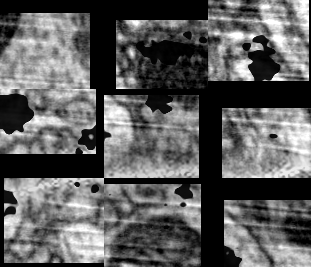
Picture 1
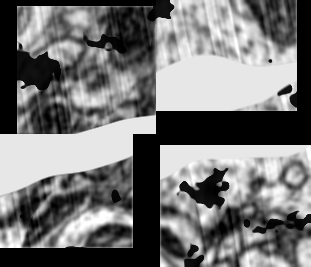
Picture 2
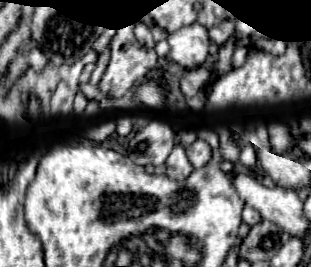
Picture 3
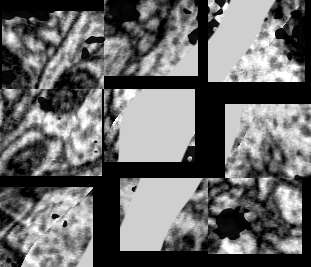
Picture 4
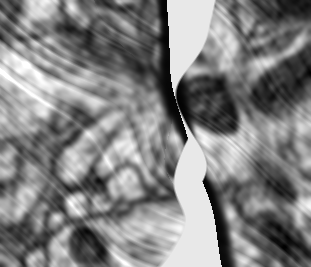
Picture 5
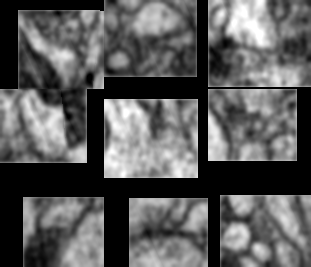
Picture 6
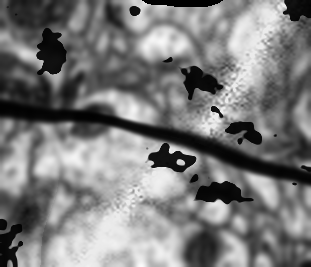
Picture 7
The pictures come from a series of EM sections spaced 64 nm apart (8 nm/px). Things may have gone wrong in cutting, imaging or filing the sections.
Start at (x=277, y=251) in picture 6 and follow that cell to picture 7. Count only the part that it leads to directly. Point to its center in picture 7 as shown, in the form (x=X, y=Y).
(x=268, y=236)

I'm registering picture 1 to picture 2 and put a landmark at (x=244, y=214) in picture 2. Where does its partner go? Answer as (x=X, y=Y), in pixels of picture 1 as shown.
(x=50, y=140)

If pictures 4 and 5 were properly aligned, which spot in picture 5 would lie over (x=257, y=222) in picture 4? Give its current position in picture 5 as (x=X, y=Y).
(x=46, y=224)

